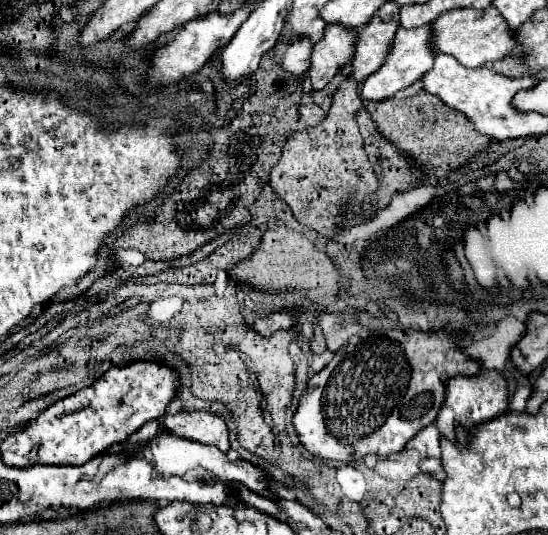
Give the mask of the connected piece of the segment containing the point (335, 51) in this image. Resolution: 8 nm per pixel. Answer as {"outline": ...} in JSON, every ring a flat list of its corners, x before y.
{"outline":[[327,25,321,41,313,45,307,77,311,81,311,89,323,89,337,71,349,61,353,55,353,39,357,31,345,29,341,25]]}

